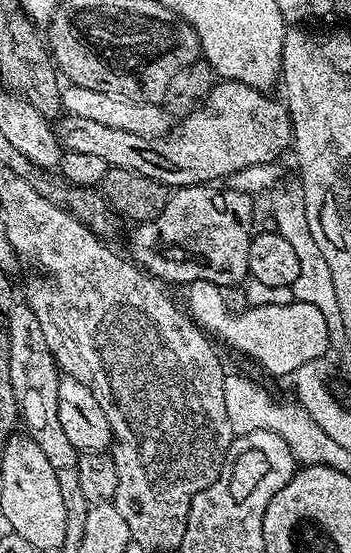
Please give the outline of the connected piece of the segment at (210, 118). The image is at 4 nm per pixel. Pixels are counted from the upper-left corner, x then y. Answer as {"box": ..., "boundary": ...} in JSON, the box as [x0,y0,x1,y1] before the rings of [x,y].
{"box":[59,81,293,189],"boundary":[[[219,81],[196,111],[185,116],[160,139],[144,139],[71,114],[60,120],[59,138],[65,151],[100,157],[109,167],[134,171],[170,189],[213,185],[218,182],[216,179],[228,180],[229,176],[239,173],[239,169],[277,163],[280,155],[290,150],[293,122],[289,119],[289,108],[280,98],[271,96],[256,87]]]}

